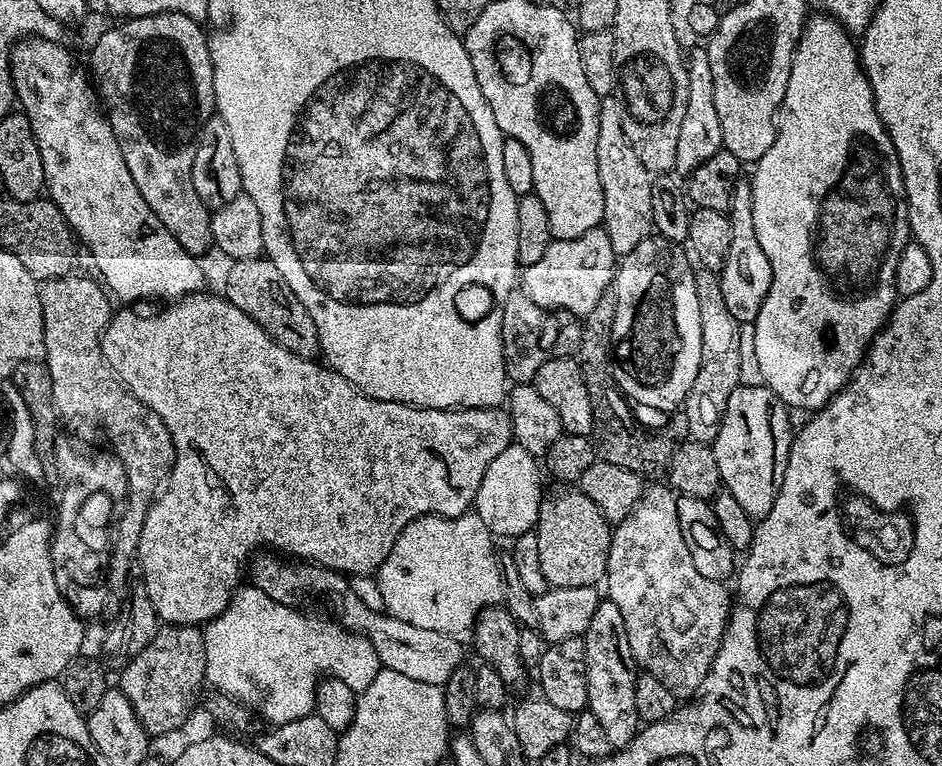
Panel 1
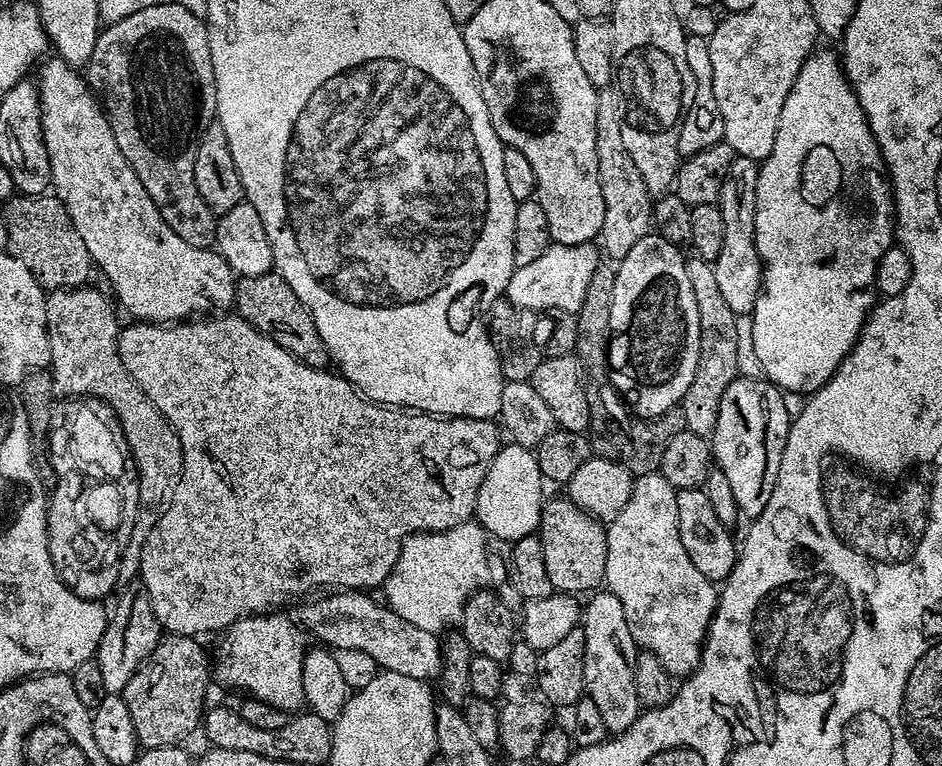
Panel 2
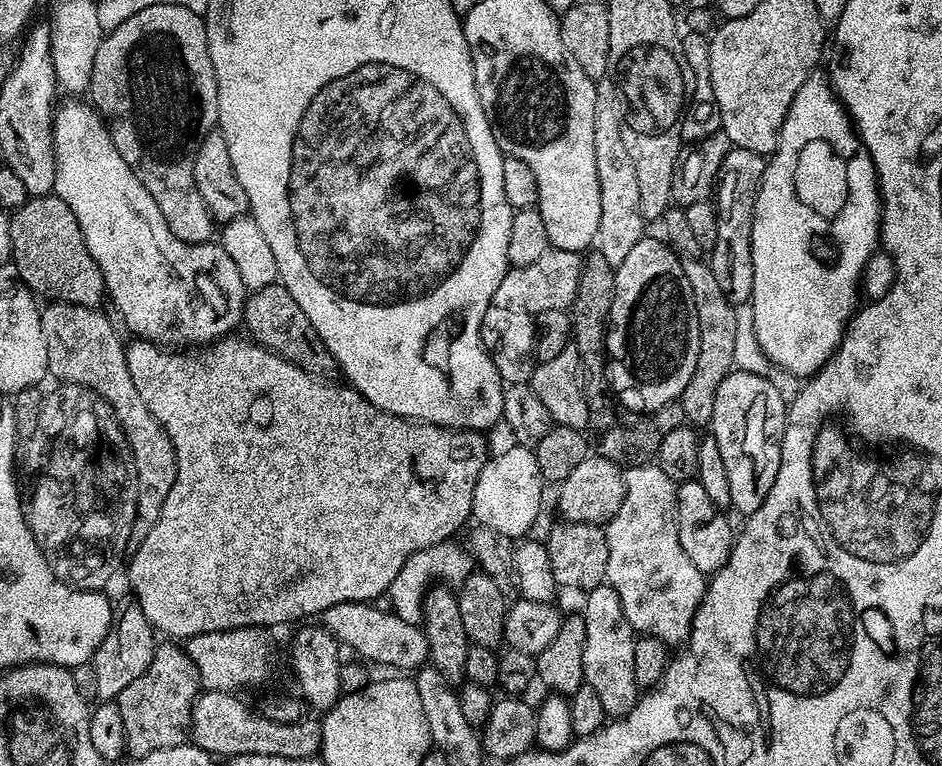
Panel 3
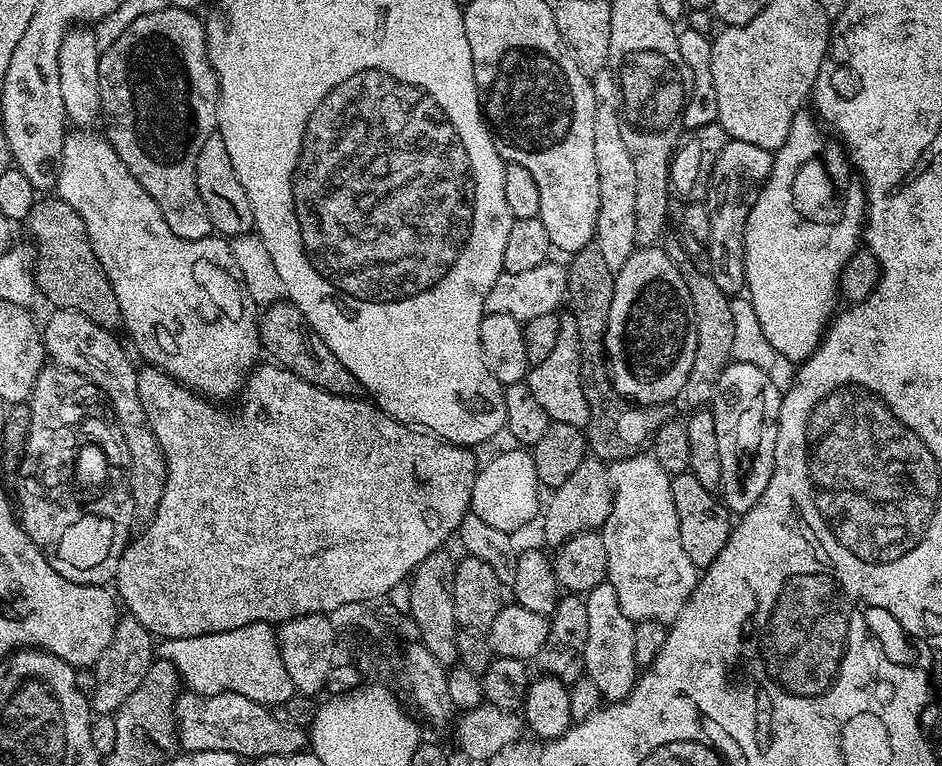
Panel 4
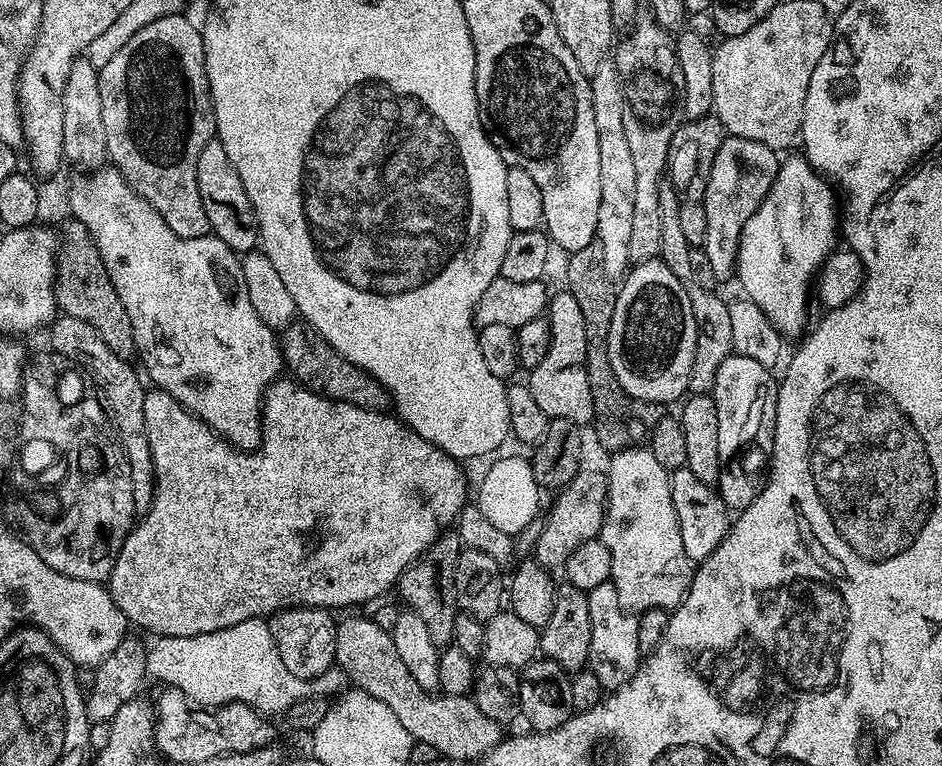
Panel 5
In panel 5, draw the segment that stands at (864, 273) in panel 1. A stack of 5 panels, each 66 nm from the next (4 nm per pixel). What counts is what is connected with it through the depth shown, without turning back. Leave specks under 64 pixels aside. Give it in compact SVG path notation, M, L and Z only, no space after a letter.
M803 155L785 159L774 186L770 186L758 210L742 226L735 275L738 280L740 276L743 295L758 305L785 338L799 337L805 331L810 285L825 260L838 248L836 236L838 240L842 220L838 215L838 196L831 187Z

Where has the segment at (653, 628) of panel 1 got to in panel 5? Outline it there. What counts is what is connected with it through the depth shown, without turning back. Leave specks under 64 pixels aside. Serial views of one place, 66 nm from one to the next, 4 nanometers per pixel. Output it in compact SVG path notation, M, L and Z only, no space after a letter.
M647 446L623 448L611 457L608 478L608 505L599 540L610 554L611 583L618 590L618 602L627 612L677 608L692 585L694 561L682 550L682 536L670 498L669 469L654 458Z

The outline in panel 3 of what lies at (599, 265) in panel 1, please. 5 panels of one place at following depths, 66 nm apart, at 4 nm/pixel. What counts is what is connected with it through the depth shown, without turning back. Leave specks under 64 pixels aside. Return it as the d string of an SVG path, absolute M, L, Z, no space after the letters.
M549 247L548 252L531 266L511 267L498 284L492 302L506 310L522 310L533 314L555 308L571 309L578 290L581 263L581 253Z

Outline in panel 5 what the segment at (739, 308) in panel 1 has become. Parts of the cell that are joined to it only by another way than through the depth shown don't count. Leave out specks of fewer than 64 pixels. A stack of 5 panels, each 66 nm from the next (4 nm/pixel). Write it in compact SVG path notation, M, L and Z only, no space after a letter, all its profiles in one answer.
M725 135L718 154L714 154L714 166L710 166L710 178L703 198L706 210L706 242L702 252L708 259L708 268L720 280L733 279L736 271L736 255L740 245L742 226L746 218L758 210L766 198L782 160L773 149L762 146L762 142L750 142L750 138Z

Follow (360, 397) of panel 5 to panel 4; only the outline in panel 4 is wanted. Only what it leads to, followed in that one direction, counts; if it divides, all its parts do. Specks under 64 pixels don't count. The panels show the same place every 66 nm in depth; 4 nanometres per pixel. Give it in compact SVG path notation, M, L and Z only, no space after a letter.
M283 299L279 300L277 304L267 305L259 313L258 323L261 349L267 355L269 352L272 355L269 357L281 368L298 374L298 378L302 378L330 394L356 396L361 391L360 383L356 381L354 374L350 374L350 370L346 370L346 366L342 366L342 362L338 362L338 358L334 358L330 346L326 346L326 342L322 342L320 335L312 329L310 322L306 322L302 310L298 310L296 304Z

